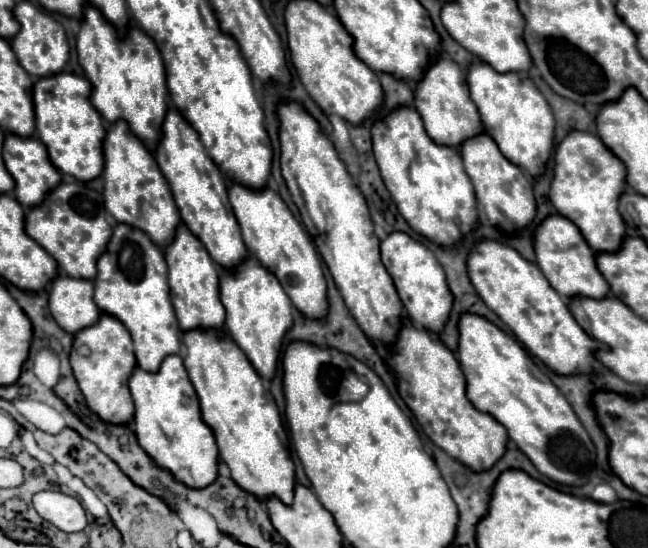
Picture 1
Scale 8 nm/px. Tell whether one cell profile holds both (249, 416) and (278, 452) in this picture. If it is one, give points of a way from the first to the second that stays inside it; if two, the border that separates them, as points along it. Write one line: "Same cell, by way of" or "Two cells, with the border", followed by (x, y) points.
Same cell, by way of (271, 443)

